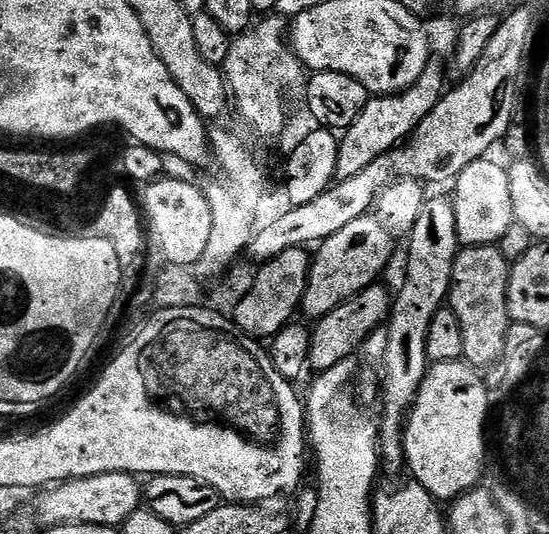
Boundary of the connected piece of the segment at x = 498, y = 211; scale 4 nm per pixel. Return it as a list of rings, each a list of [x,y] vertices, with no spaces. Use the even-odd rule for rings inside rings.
[[[491,158],[470,163],[451,185],[450,199],[454,210],[454,222],[458,226],[458,238],[465,248],[477,248],[487,244],[499,245],[502,234],[516,223],[514,202],[510,198],[508,169]]]

